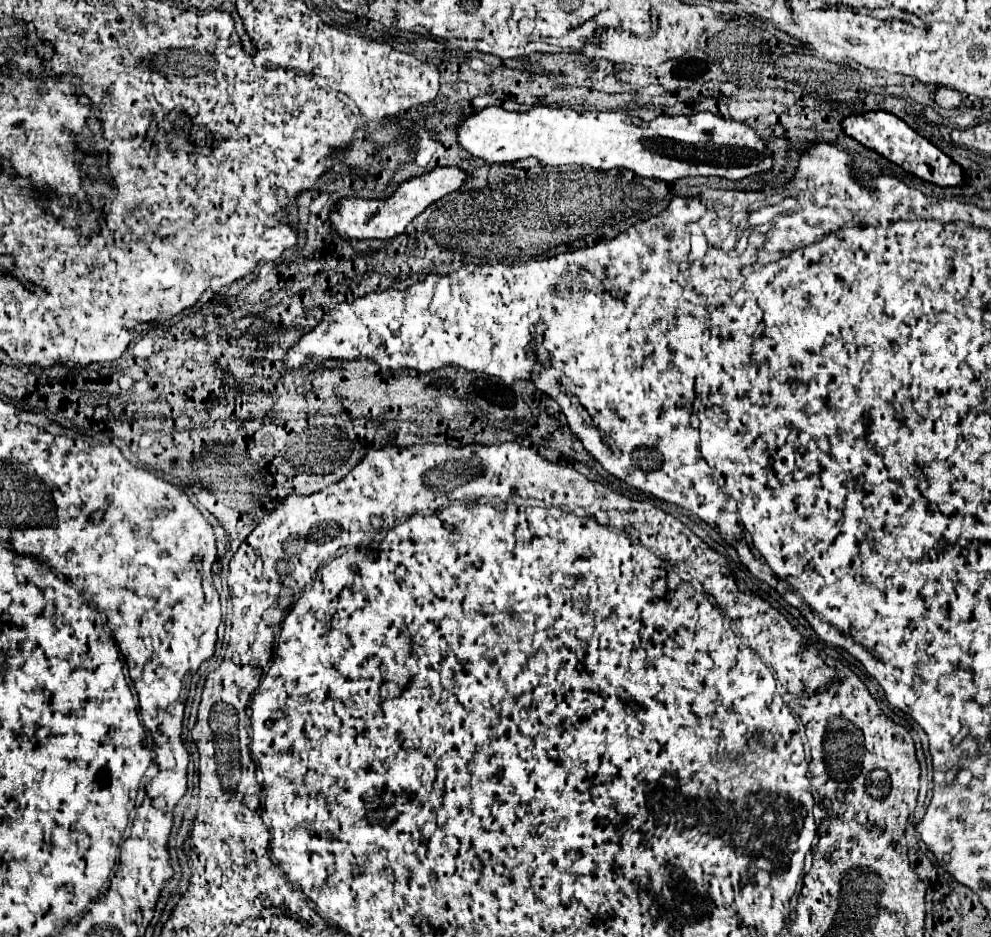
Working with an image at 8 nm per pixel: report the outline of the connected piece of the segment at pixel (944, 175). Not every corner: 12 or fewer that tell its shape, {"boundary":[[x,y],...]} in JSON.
{"boundary":[[895,114],[847,116],[849,138],[937,186],[963,170]]}

